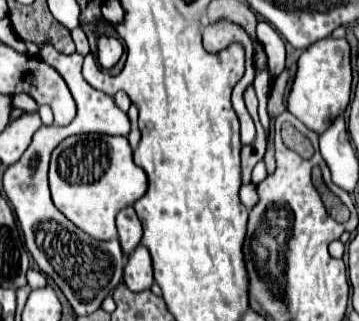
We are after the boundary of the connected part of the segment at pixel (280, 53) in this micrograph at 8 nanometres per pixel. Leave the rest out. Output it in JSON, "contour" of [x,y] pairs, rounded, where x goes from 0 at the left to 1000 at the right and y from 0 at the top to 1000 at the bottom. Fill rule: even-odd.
{"contour":[[[741,65],[719,72],[713,109],[719,109],[719,128],[735,140],[735,159],[747,171],[752,234],[774,234],[774,221],[791,215],[791,184],[797,184],[797,153],[791,153],[786,115]]]}

